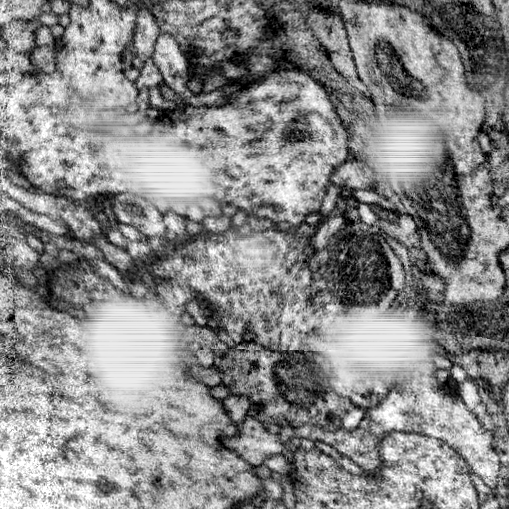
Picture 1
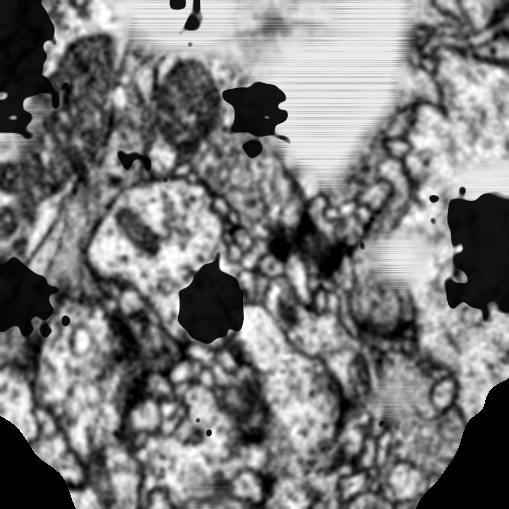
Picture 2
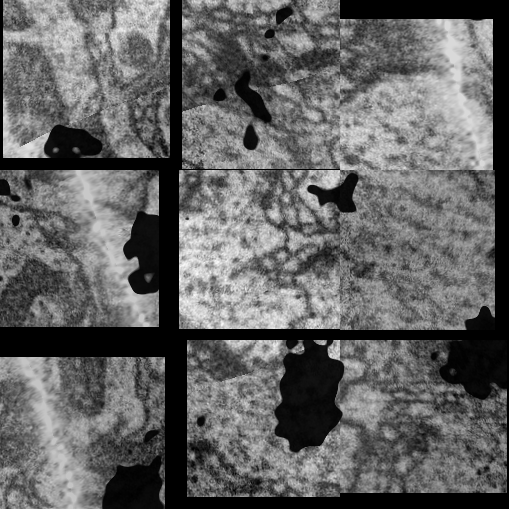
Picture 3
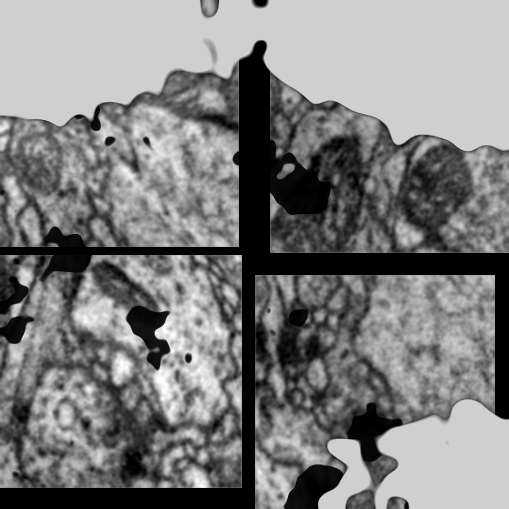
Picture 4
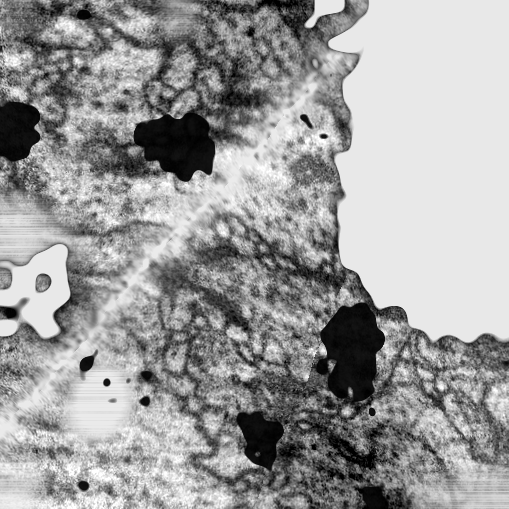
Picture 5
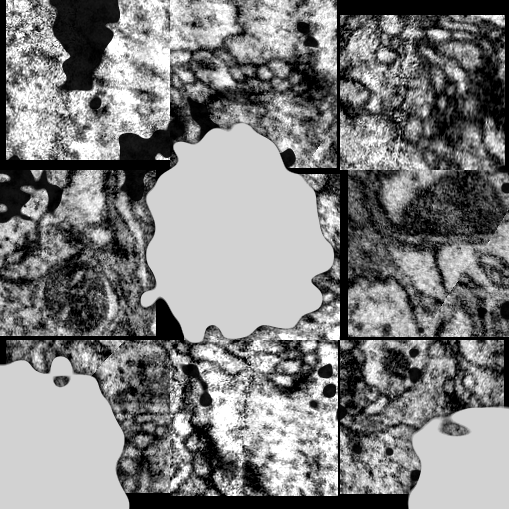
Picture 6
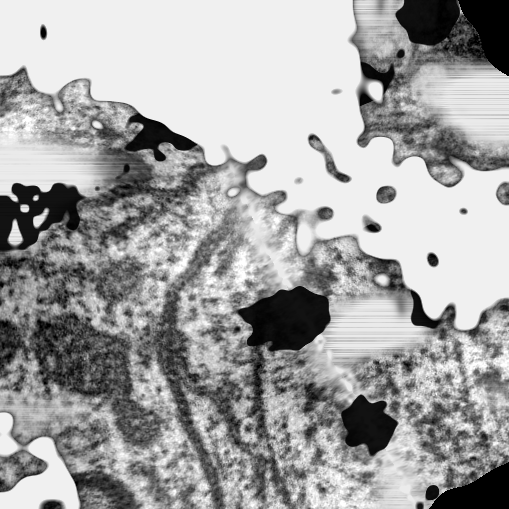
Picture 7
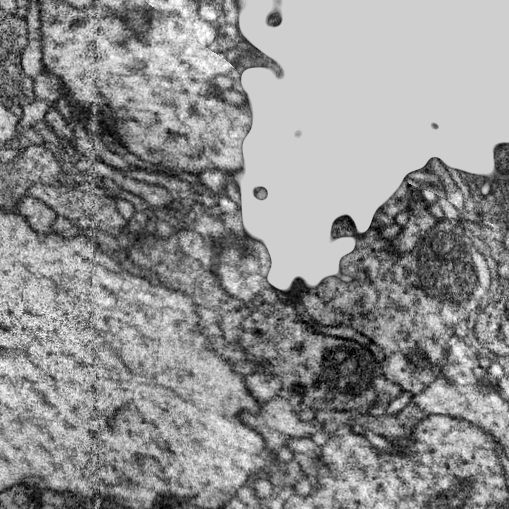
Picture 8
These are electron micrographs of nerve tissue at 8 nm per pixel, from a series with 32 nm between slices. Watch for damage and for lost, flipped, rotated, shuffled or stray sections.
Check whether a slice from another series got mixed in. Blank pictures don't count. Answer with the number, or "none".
7

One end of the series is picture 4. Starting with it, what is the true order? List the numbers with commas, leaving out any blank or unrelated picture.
4, 2, 5, 1, 8, 6, 3

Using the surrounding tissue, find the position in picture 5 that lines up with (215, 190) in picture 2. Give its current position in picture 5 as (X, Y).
(305, 277)

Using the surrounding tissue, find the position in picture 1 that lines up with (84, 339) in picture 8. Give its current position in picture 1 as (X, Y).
(4, 372)

